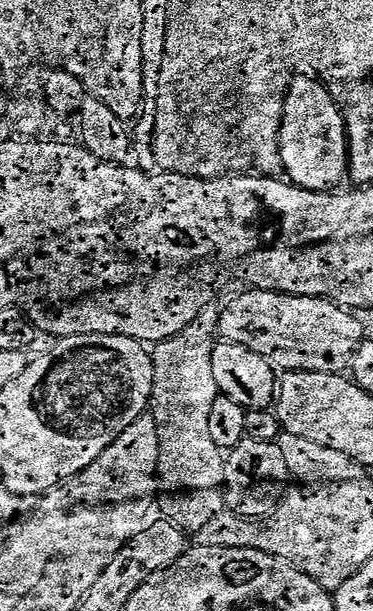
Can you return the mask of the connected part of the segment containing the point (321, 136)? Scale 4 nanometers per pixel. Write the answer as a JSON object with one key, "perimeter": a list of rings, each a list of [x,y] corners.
{"perimeter":[[[292,80],[288,83],[288,91],[284,95],[284,110],[280,120],[280,161],[286,161],[282,171],[290,171],[289,181],[294,180],[294,175],[302,175],[297,184],[306,191],[327,193],[343,186],[348,177],[348,126],[346,113],[336,106],[329,86],[323,80]]]}

